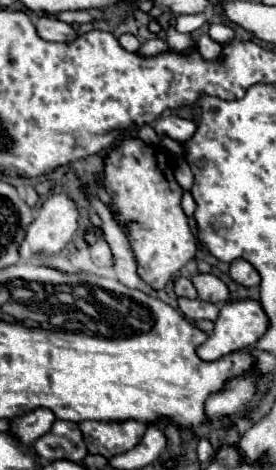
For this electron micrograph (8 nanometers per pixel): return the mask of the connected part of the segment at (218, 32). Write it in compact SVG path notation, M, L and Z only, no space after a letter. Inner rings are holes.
M213 24L213 26L209 28L209 36L211 36L211 40L215 40L217 44L227 46L227 44L233 40L235 32L233 32L231 26L225 26L225 24Z

